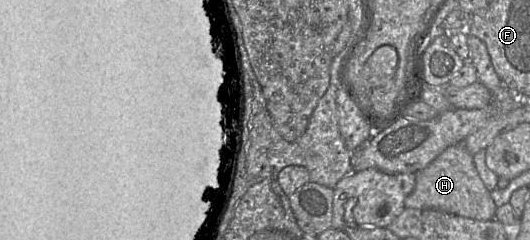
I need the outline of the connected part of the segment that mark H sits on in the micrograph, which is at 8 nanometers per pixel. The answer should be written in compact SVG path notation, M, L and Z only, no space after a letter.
M463 143L445 149L426 168L416 174L416 184L405 199L405 208L437 209L479 221L494 219L497 206L473 161L473 155Z

